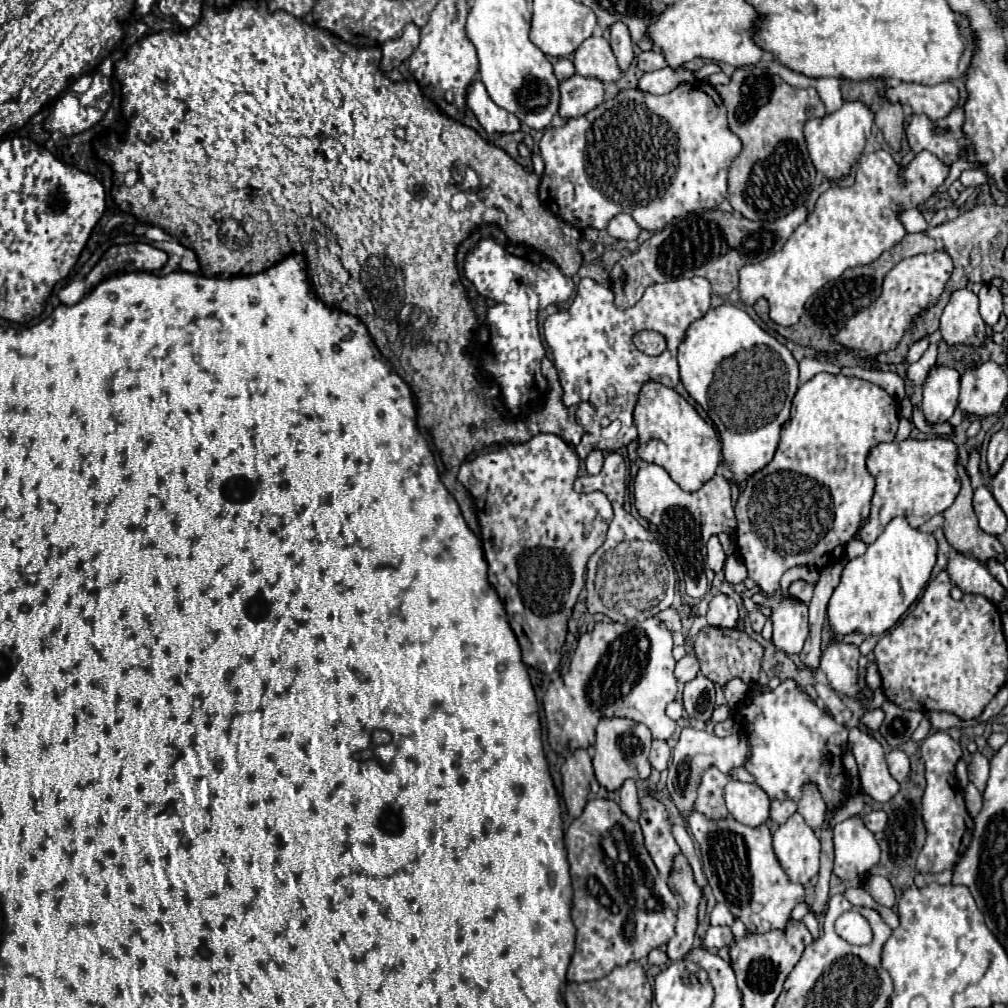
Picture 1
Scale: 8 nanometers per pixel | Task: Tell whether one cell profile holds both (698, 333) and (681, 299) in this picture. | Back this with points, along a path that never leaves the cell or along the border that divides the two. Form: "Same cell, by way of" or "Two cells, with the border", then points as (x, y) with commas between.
Two cells, with the border (680, 381), (678, 349), (683, 340), (685, 340), (689, 326), (695, 320), (700, 320), (705, 316), (712, 306)

